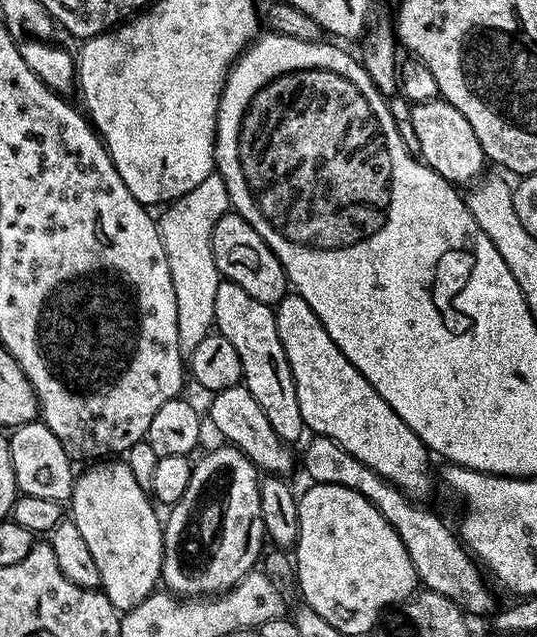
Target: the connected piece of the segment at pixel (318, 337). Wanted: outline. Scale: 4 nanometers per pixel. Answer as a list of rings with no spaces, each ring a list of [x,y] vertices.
[[[287,292],[286,298],[274,309],[276,331],[292,367],[296,383],[296,403],[300,403],[303,426],[311,434],[332,439],[348,455],[360,459],[376,475],[402,490],[407,497],[426,499],[430,493],[430,460],[432,454],[426,444],[392,411],[392,407],[360,375],[360,371],[332,343],[332,335],[320,323],[316,311],[304,303],[297,293]]]

